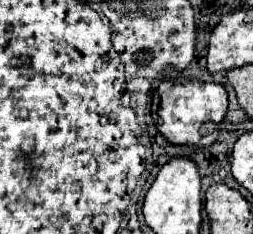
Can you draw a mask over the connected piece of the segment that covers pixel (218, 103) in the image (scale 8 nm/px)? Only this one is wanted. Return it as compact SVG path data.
M165 80L159 86L157 96L159 96L159 108L151 112L151 118L159 134L169 144L207 148L217 140L221 132L219 124L225 120L227 112L227 92L221 84L203 84L203 82L175 84L171 80Z

